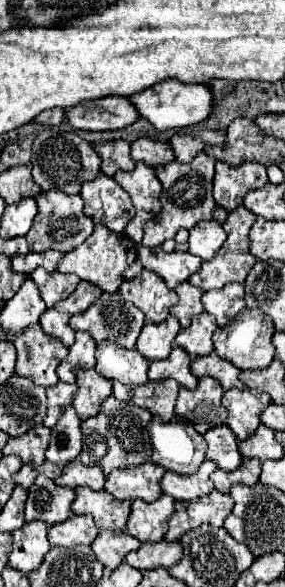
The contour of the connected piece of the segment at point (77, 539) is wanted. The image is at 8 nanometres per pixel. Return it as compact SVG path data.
M72 515L62 523L56 523L48 529L50 545L74 547L74 545L90 545L98 535L98 529L88 515Z

